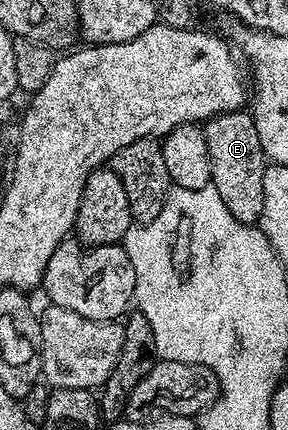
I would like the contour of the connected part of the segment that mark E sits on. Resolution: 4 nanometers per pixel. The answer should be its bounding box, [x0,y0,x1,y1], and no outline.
[204,110,268,225]

